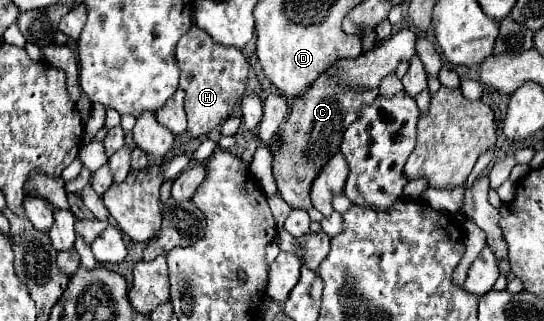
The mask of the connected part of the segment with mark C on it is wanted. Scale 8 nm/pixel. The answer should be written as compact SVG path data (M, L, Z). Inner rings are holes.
M327 73L319 75L317 81L305 89L305 93L293 101L291 113L283 123L283 135L281 135L281 147L273 157L275 165L275 181L281 197L295 209L311 209L309 189L311 181L315 179L315 173L323 167L323 161L331 157L331 153L339 151L343 133L355 117L359 117L359 109L367 101L375 101L379 95L379 89L337 89L329 85Z

